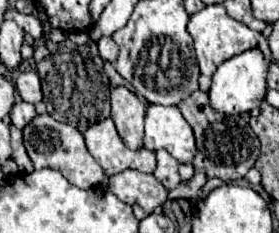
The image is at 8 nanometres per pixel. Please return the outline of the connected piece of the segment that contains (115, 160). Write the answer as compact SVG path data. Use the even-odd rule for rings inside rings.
M105 118L93 126L89 126L85 132L85 144L91 156L101 164L107 176L119 174L127 168L139 170L139 172L153 172L155 170L155 152L151 150L129 150L117 130L111 118Z

